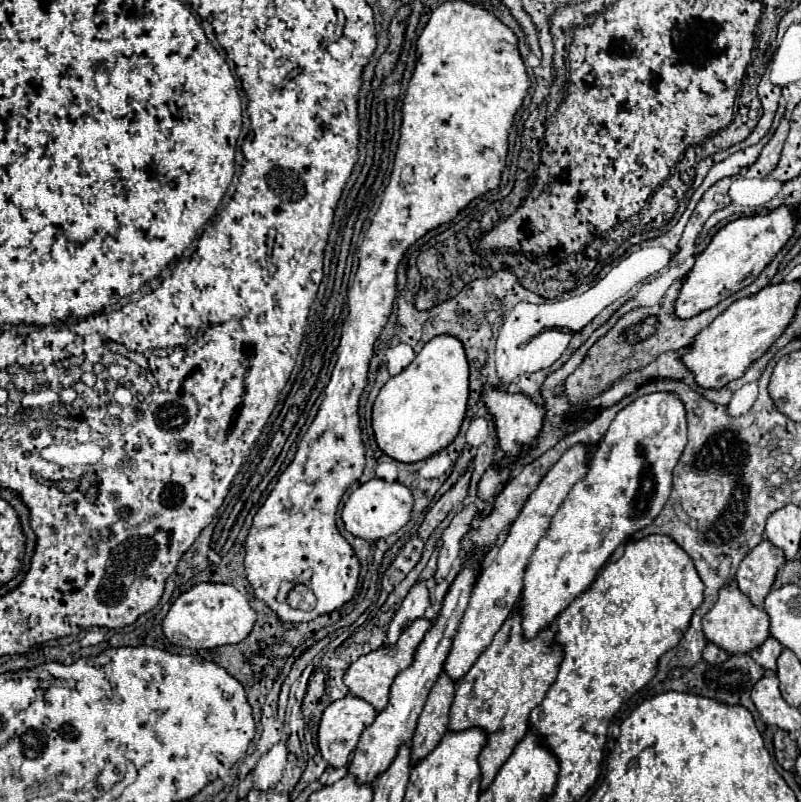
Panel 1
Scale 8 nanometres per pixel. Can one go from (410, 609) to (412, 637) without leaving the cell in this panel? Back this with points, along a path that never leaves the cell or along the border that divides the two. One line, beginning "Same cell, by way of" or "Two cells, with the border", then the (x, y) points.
Two cells, with the border (385, 645), (395, 645), (398, 642), (400, 635), (402, 635), (402, 633), (410, 625), (412, 625), (412, 623), (414, 623), (416, 619), (424, 618)

